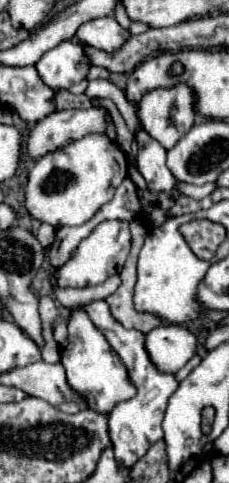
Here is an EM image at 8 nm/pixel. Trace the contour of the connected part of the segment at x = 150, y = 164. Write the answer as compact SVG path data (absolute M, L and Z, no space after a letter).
M142 128L136 132L136 142L138 142L136 156L138 170L146 178L150 192L172 190L176 186L176 178L166 166L166 150Z

